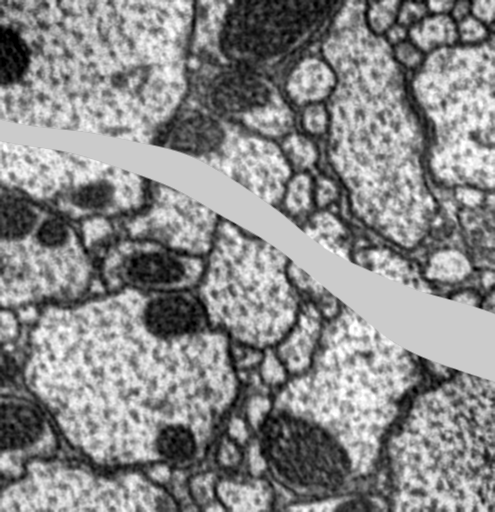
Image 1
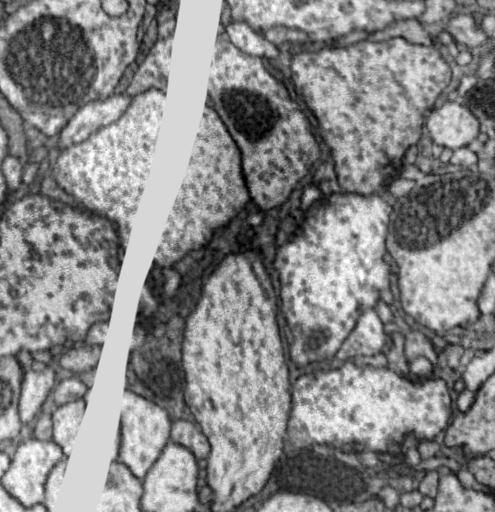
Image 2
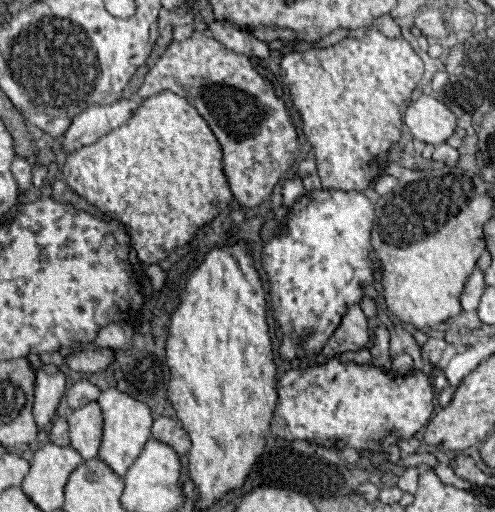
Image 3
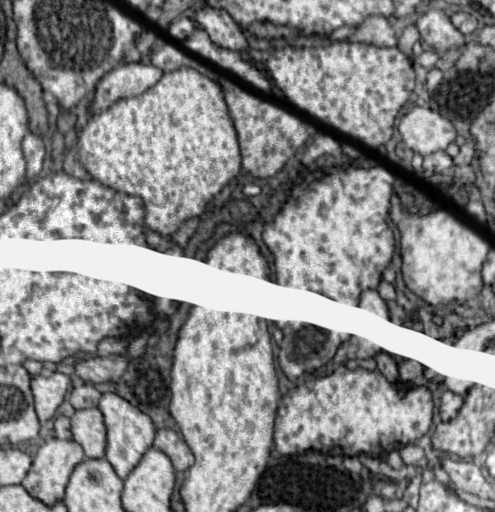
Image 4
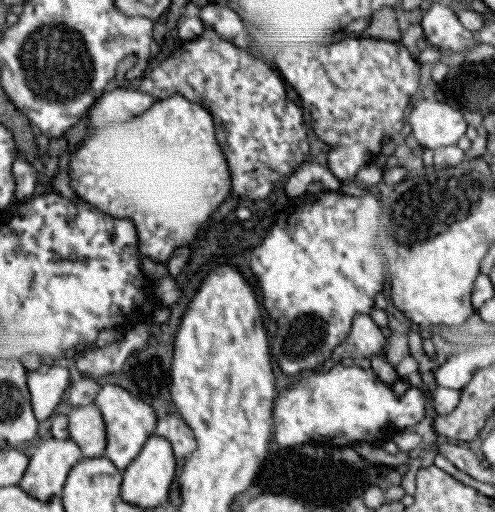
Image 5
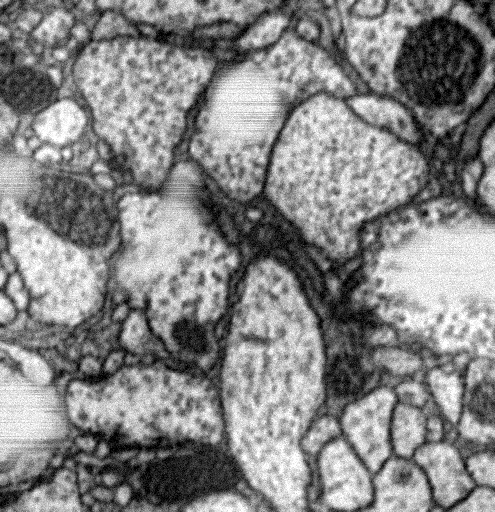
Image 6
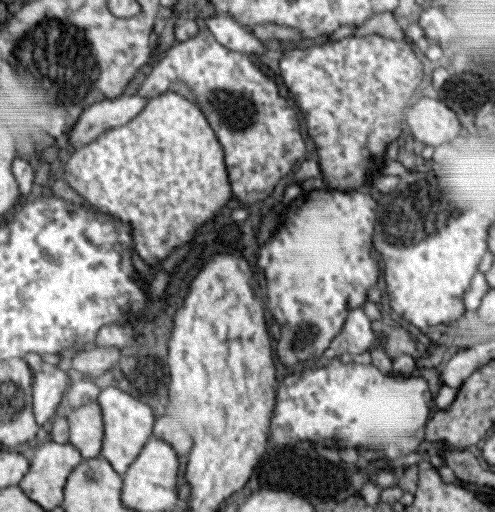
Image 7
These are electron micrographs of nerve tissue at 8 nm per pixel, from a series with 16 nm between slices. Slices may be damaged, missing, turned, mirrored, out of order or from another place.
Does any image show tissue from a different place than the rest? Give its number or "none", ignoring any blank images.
1

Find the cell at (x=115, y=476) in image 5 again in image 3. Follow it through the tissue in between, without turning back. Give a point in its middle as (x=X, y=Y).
(x=94, y=494)

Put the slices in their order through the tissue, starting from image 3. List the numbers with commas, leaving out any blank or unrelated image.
3, 2, 7, 6, 4, 5

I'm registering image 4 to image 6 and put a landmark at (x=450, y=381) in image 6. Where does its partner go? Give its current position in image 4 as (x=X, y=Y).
(x=45, y=384)

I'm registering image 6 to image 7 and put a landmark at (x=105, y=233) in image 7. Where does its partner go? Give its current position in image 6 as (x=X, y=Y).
(x=389, y=233)

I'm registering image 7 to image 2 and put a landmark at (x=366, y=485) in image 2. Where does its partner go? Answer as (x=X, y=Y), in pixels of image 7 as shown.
(x=347, y=481)

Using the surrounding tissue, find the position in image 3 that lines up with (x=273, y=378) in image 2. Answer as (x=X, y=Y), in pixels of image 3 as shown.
(x=259, y=375)

